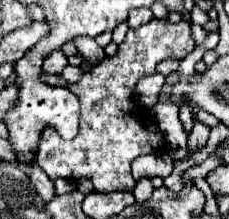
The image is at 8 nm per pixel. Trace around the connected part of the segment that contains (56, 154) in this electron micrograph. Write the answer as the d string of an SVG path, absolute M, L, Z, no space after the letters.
M152 18L148 24L140 26L140 28L130 28L124 42L120 44L116 56L106 56L102 62L98 62L96 66L92 66L92 70L84 72L82 78L76 84L66 84L62 82L60 76L56 74L40 74L40 80L50 84L50 86L66 86L70 92L74 92L80 100L82 106L82 116L80 116L80 130L76 134L76 138L72 140L64 140L60 134L56 134L52 128L44 128L40 142L38 142L38 150L34 154L36 164L50 176L50 180L56 178L66 178L66 180L90 180L94 184L96 192L132 192L136 180L130 174L130 164L134 158L144 156L144 154L158 154L164 152L166 140L164 134L160 132L160 128L156 126L156 122L152 120L150 112L144 110L142 106L138 106L134 92L136 92L136 84L140 78L144 76L152 76L156 74L156 66L168 58L184 58L194 50L194 38L190 34L190 22L180 20L178 24L170 24L168 20L158 20Z

